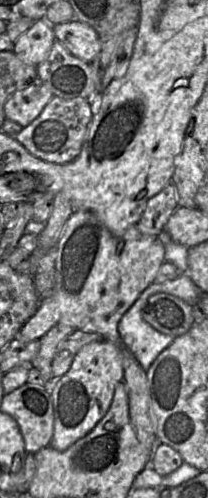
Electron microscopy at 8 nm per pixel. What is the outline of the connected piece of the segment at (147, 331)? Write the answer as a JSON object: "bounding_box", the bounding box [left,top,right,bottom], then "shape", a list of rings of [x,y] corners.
{"bounding_box":[118,289,175,371],"shape":[[[145,289],[135,303],[124,313],[118,323],[118,332],[124,345],[132,352],[146,371],[157,356],[166,349],[175,337],[161,333],[142,317],[142,310],[148,298],[163,289]]]}

